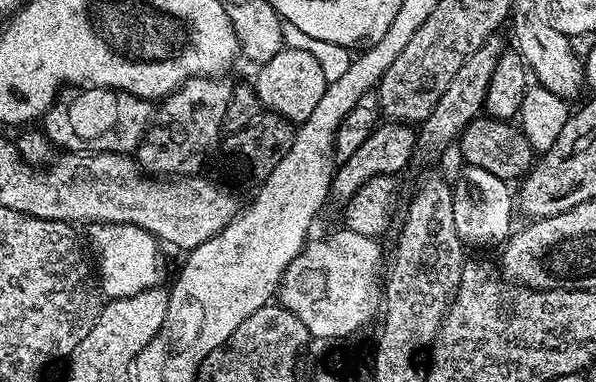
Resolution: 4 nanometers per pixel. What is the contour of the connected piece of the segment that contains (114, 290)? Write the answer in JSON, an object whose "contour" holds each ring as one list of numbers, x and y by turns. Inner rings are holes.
{"contour":[[96,223,91,226,92,245,100,256,98,288,105,298,129,297,147,289,155,289,164,277,162,245,157,238,136,225]]}

